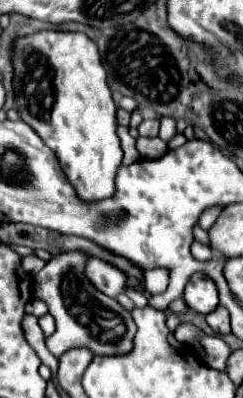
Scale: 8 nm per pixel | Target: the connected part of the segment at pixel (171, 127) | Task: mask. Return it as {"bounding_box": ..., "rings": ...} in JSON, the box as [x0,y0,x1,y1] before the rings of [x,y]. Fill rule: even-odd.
{"bounding_box":[159,117,177,143],"rings":[[[163,117],[163,119],[161,119],[161,131],[159,131],[159,137],[167,143],[167,141],[173,139],[175,135],[177,135],[175,119],[173,119],[173,117]]]}

